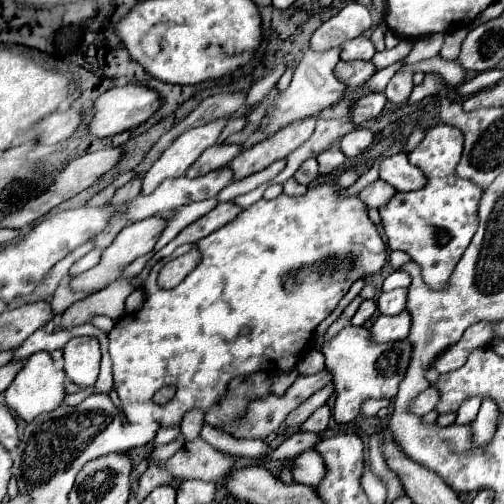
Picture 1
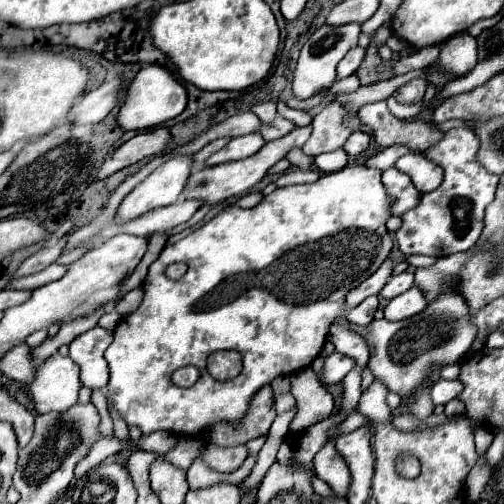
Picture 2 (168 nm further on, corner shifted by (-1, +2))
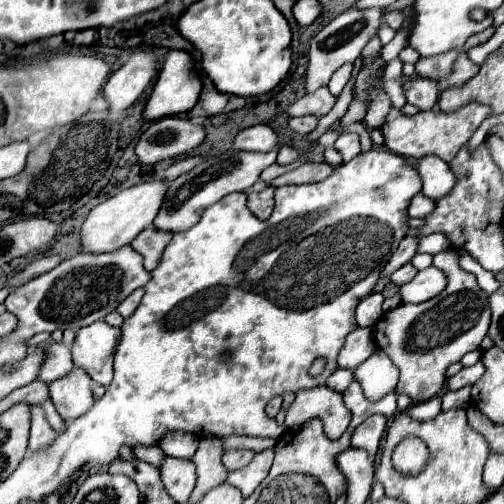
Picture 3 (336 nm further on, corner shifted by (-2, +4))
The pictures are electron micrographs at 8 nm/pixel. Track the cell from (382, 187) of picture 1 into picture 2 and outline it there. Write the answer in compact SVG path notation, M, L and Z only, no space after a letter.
M395 167L383 171L383 185L387 189L387 195L393 199L391 205L393 215L401 215L419 203L421 193L413 187L411 179L405 173L397 171Z

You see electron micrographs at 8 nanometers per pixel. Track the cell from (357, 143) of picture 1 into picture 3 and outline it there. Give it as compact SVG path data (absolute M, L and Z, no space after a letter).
M342 133L336 143L334 149L342 155L342 159L348 163L352 157L356 157L360 153L360 139L356 133Z

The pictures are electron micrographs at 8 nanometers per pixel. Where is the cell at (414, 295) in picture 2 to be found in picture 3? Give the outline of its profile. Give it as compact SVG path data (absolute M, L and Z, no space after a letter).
M430 265L424 271L418 271L418 275L400 287L400 295L404 303L424 303L436 295L440 295L440 291L444 291L448 279L444 275L444 271L436 269L434 265Z

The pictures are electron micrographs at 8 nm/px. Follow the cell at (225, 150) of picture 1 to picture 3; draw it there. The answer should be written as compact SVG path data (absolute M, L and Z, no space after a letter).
M270 125L248 127L236 135L232 149L236 151L272 151L272 149L278 149L278 137Z

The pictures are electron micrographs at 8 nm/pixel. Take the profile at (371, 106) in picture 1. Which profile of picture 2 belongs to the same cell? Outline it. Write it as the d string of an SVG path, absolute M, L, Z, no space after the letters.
M377 101L371 105L363 105L359 109L359 119L373 129L373 135L381 147L389 147L395 143L403 143L411 149L425 151L433 143L437 143L443 133L429 127L429 123L421 121L399 121L387 111L385 101Z

